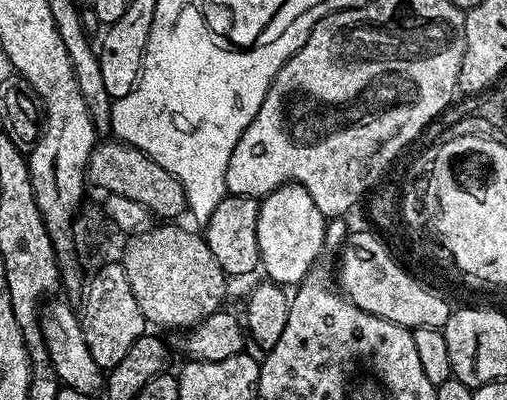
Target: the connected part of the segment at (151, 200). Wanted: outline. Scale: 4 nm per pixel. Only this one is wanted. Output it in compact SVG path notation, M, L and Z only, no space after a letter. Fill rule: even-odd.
M116 138L102 139L93 148L89 159L89 171L87 180L90 185L102 188L102 193L110 196L122 196L131 198L131 202L139 202L154 217L165 222L173 222L177 216L185 216L187 205L185 203L185 191L175 178L175 174L167 174L163 166L159 166L147 154L143 154L137 148L131 148L123 141Z

